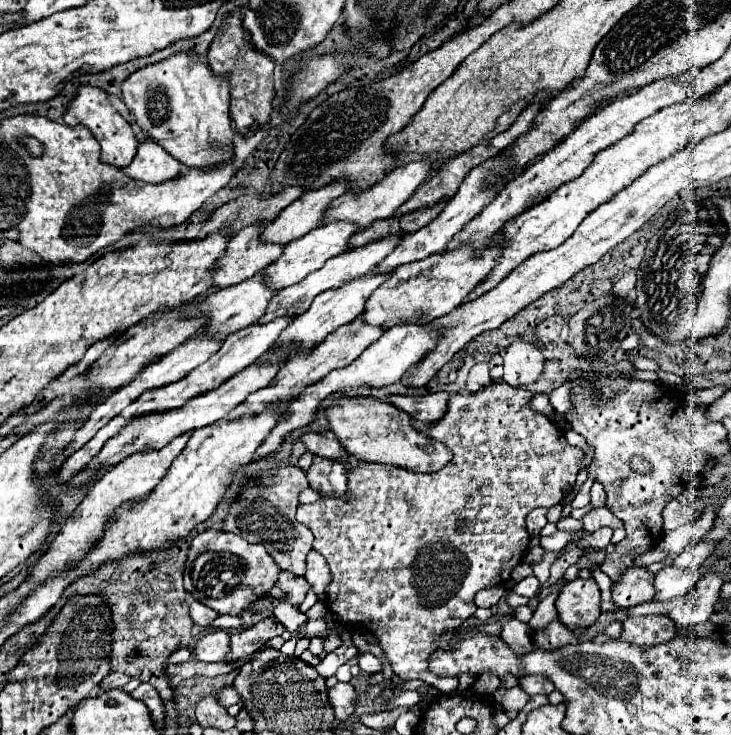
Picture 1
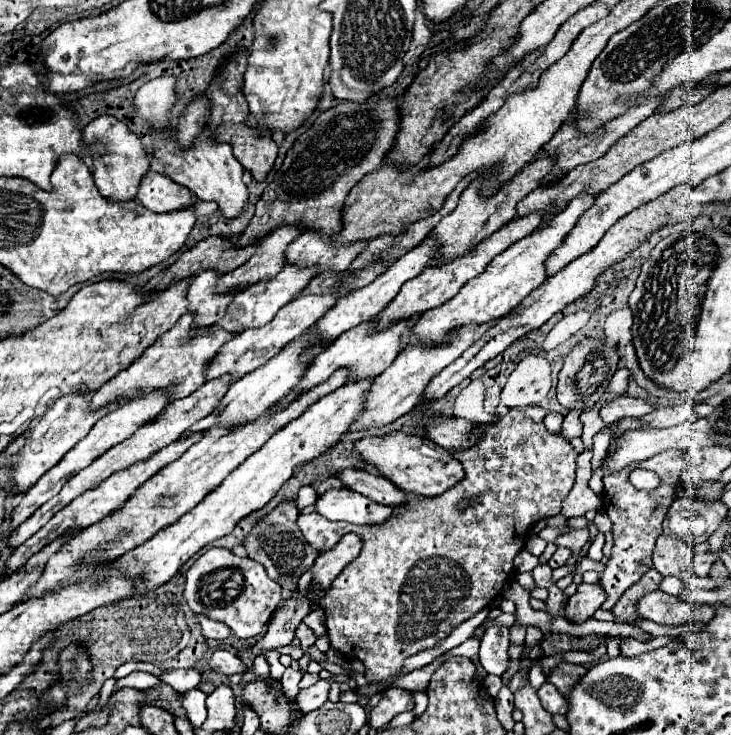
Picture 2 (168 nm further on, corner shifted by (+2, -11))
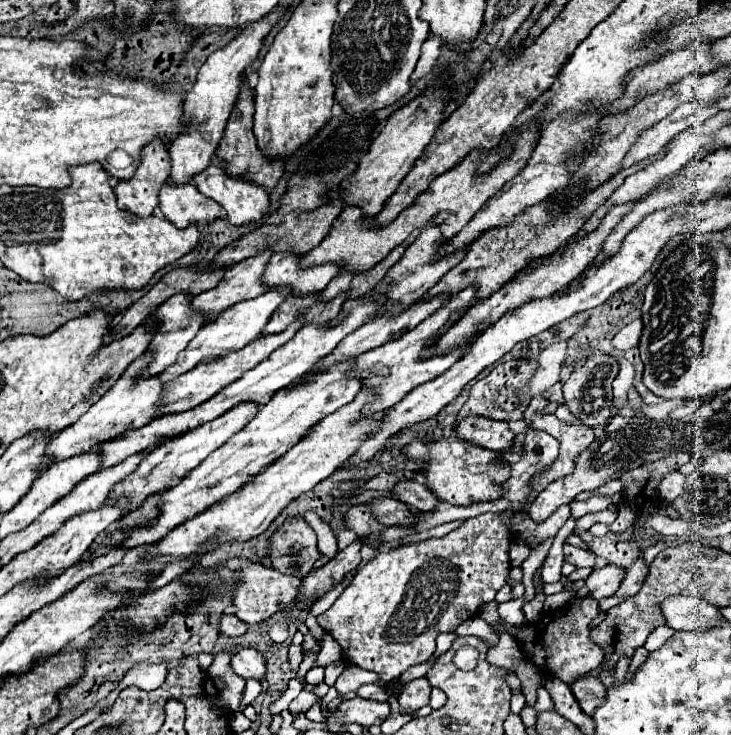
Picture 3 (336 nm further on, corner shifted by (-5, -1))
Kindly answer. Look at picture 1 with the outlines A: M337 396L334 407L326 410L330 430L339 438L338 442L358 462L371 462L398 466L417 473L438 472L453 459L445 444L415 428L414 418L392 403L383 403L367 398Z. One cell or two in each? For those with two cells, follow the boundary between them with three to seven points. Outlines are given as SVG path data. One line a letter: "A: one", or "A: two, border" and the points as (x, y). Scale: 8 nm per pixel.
A: one

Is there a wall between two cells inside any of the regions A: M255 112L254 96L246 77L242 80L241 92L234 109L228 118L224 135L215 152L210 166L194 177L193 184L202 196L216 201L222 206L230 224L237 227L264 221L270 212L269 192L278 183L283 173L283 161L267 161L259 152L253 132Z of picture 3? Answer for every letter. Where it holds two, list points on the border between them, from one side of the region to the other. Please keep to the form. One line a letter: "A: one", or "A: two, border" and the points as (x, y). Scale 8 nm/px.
A: two, border (214, 159), (230, 176), (259, 184), (268, 192)

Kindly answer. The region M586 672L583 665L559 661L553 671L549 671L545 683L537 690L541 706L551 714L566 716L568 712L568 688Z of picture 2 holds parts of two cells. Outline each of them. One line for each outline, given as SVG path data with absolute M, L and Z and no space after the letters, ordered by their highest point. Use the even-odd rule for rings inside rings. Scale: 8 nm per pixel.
M561 660L553 671L549 671L546 680L553 683L558 691L567 697L568 688L576 683L576 680L579 680L584 672L586 672L586 668L583 665L576 665L575 663L568 663L565 660Z
M546 680L545 683L541 685L541 688L537 690L537 693L544 710L549 711L551 714L566 716L566 713L568 712L567 697L563 696L553 683Z

